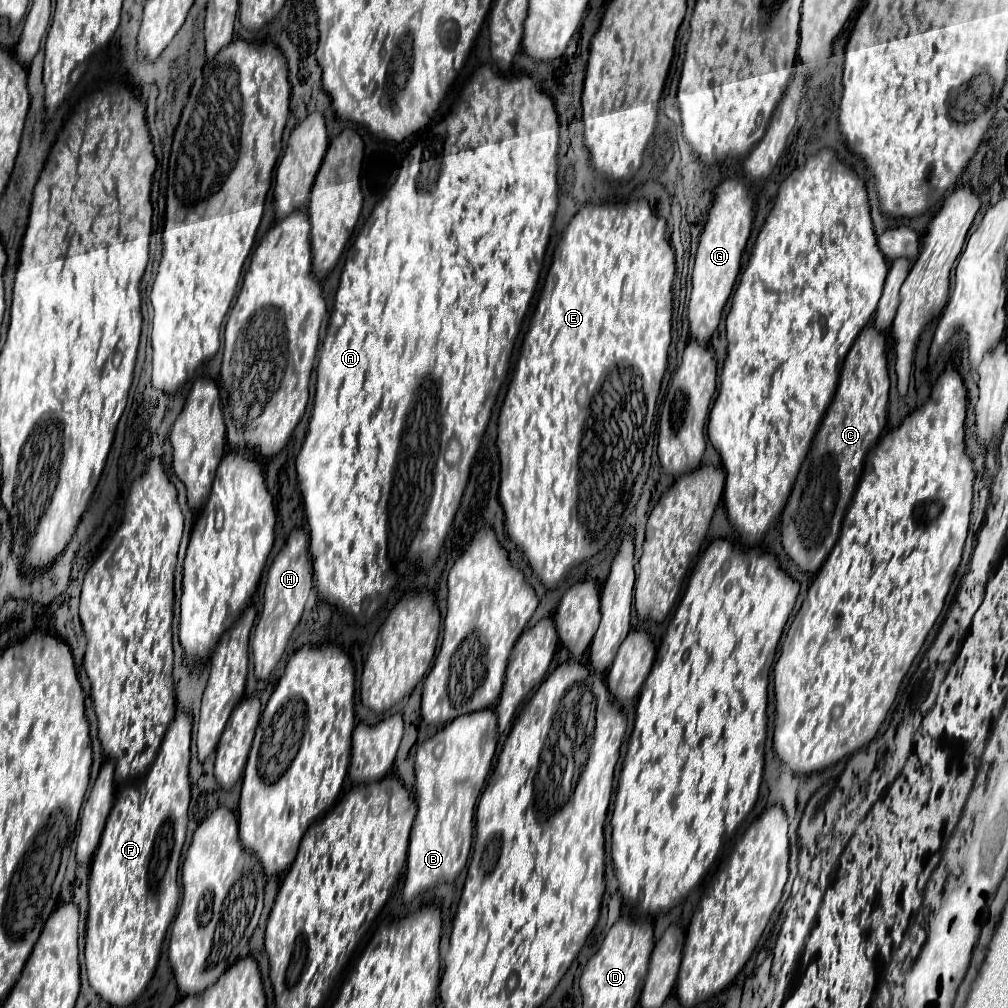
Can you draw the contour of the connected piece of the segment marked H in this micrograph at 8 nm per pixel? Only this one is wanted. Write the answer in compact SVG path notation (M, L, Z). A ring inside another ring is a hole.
M297 528L289 534L287 544L281 548L281 552L275 556L269 576L267 576L267 586L265 586L265 604L261 612L261 620L257 622L255 636L253 636L253 664L255 664L255 676L257 680L269 678L277 662L281 660L287 642L295 630L295 626L301 620L307 596L313 588L313 566L309 558L309 538L303 528Z

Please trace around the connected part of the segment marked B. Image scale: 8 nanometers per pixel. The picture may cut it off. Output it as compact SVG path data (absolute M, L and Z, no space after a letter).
M491 709L463 714L417 748L415 802L417 816L411 830L403 900L409 904L417 894L439 880L453 882L465 868L473 842L473 816L477 798L491 770L497 746L497 716Z

